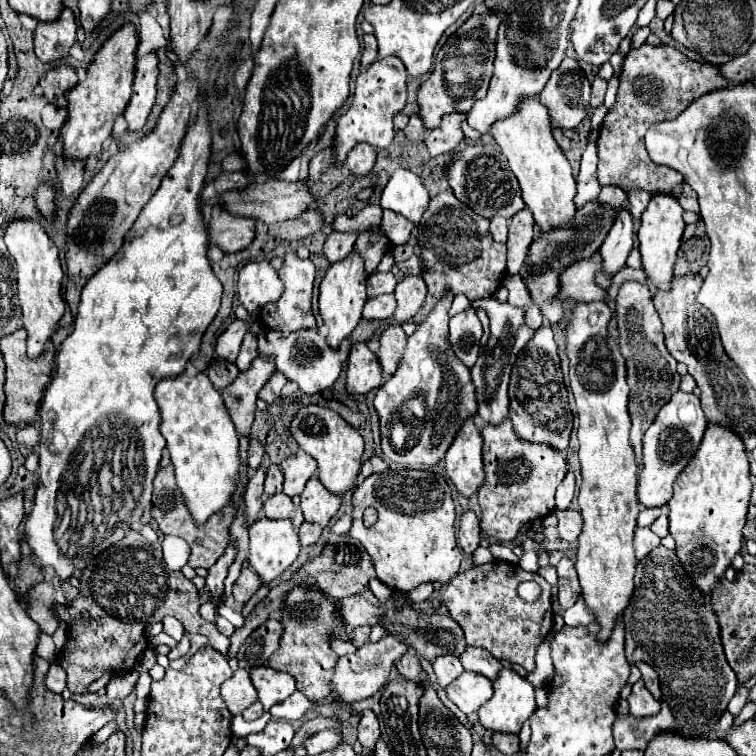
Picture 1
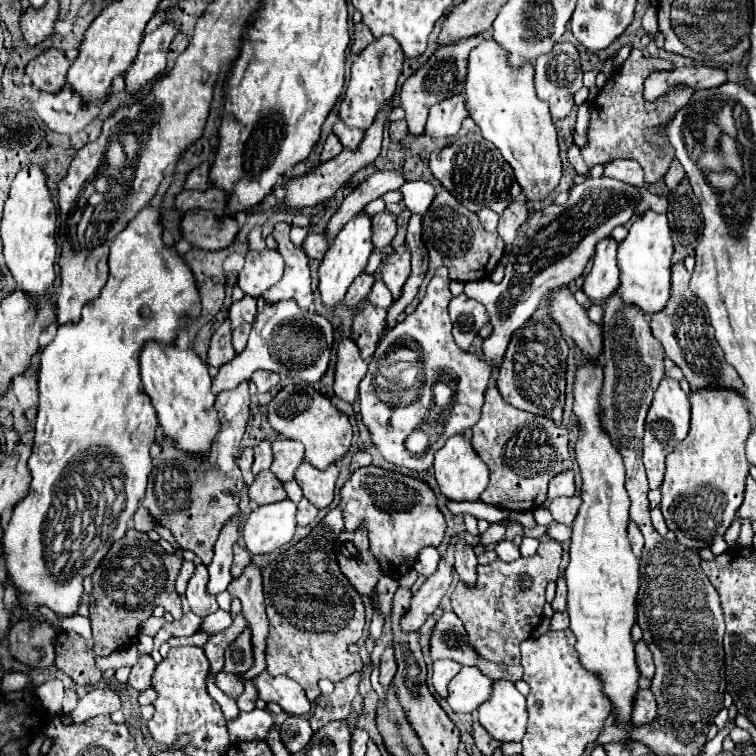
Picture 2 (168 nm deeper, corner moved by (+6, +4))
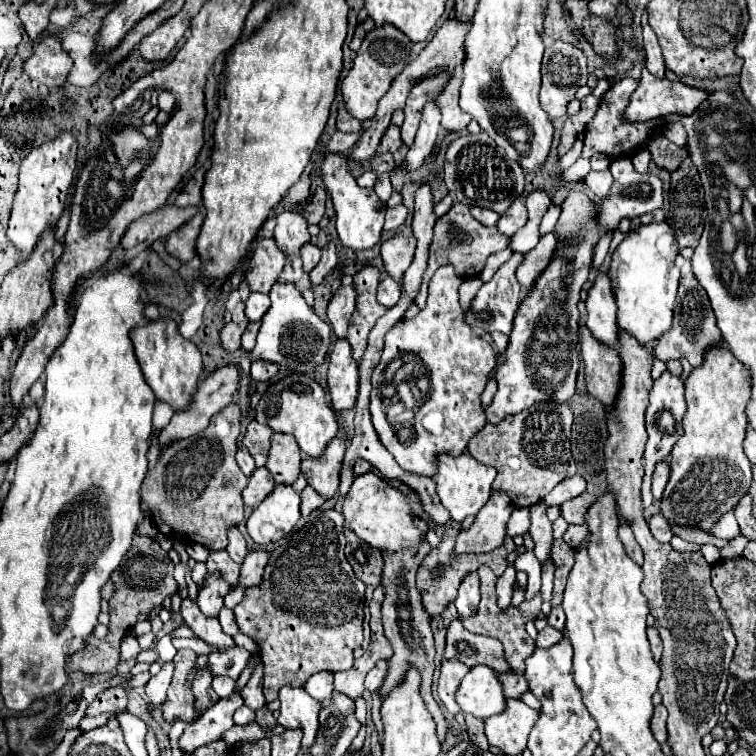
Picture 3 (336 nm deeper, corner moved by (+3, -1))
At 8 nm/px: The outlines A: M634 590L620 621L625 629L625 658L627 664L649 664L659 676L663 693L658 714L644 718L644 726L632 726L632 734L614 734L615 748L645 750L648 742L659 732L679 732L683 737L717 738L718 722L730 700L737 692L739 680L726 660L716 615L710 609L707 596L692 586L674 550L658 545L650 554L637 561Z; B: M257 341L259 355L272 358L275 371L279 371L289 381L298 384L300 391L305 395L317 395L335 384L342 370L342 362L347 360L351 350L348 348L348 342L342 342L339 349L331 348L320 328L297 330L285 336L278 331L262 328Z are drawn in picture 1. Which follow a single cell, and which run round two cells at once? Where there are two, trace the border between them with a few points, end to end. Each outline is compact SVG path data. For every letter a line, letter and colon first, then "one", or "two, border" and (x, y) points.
A: one
B: one

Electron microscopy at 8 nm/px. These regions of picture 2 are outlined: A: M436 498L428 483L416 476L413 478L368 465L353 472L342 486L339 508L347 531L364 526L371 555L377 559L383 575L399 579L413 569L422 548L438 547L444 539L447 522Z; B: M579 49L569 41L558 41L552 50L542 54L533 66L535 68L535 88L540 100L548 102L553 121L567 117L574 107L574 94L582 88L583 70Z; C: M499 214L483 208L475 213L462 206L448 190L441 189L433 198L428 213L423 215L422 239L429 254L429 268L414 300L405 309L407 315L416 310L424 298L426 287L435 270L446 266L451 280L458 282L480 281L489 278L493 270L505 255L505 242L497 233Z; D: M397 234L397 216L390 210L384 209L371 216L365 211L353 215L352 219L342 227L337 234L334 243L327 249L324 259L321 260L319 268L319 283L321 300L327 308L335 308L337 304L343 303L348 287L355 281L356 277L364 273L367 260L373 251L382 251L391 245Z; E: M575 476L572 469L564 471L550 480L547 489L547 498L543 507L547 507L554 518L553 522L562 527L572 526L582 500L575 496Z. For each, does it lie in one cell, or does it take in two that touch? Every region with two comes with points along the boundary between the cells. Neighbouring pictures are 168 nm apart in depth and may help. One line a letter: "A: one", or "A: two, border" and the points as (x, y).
A: one
B: one
C: two, border (477, 213), (480, 224), (488, 231), (496, 232)
D: two, border (371, 216), (371, 241), (375, 250)
E: two, border (574, 495), (555, 497), (546, 506)

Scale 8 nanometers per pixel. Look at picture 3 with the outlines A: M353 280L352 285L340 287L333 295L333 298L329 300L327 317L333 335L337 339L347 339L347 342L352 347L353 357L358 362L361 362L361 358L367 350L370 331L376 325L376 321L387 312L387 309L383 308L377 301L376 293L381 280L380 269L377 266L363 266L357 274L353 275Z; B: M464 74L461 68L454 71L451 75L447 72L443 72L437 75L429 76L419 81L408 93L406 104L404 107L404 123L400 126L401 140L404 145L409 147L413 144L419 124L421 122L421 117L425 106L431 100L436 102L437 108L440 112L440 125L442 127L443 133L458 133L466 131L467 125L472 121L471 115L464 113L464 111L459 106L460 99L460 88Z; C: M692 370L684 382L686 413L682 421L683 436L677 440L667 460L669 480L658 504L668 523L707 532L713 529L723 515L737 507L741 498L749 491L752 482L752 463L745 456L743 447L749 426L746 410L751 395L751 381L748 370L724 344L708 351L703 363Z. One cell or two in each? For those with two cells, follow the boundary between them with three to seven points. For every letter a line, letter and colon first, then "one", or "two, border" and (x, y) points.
A: two, border (353, 284), (356, 290), (355, 308), (348, 322), (345, 337)
B: two, border (451, 75), (443, 88), (435, 101)
C: one

